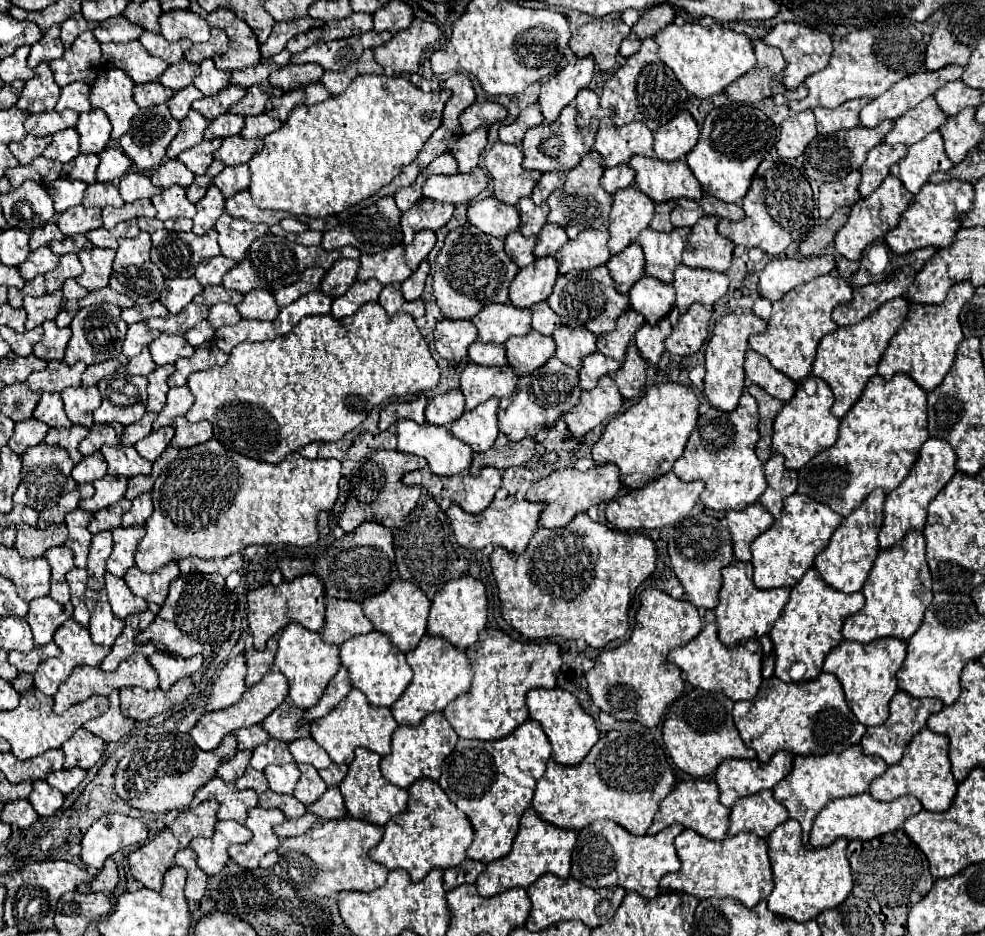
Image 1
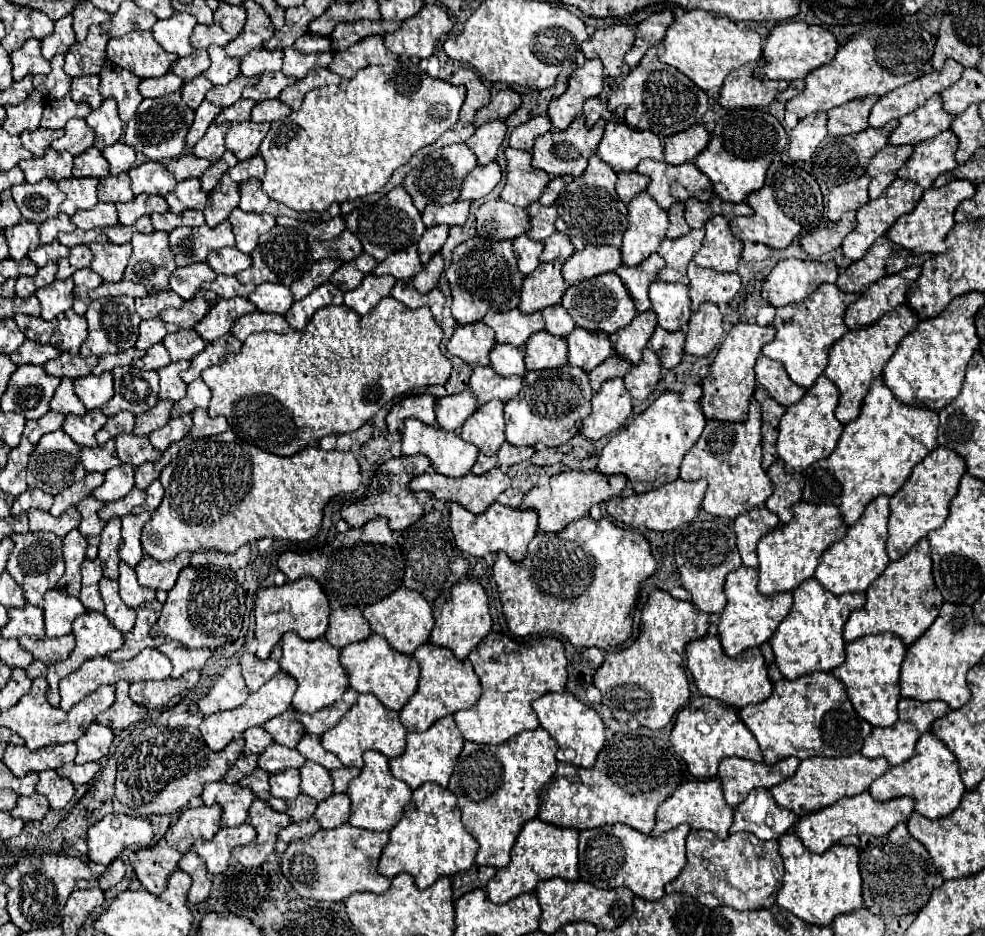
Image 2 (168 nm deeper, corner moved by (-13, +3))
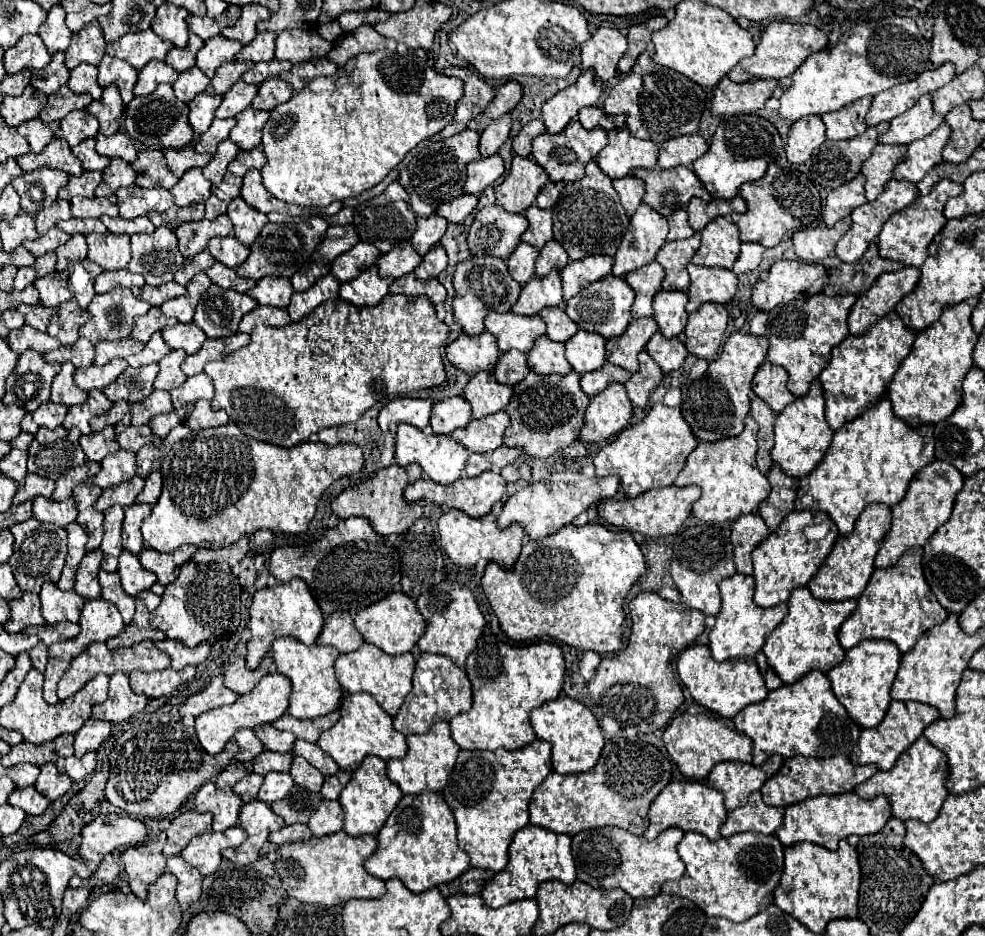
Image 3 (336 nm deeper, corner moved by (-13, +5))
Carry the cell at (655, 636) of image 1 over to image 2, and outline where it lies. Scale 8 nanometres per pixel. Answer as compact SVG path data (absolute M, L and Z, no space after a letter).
M653 590L641 610L641 634L629 650L607 654L593 678L593 684L601 690L601 704L611 708L617 722L629 722L633 718L651 730L665 728L689 700L689 682L683 666L685 646L703 638L707 628L709 614L691 602L671 598L669 592Z

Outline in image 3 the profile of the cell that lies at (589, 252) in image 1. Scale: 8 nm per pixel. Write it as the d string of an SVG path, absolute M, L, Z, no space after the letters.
M587 256L581 260L571 260L559 274L563 280L563 300L567 302L579 290L587 288L591 282L601 280L611 274L611 256Z

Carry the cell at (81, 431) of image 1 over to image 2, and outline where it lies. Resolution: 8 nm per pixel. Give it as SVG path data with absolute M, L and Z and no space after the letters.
M87 410L85 416L67 416L63 422L63 432L67 432L81 446L97 446L95 432L103 428L105 414L101 410Z

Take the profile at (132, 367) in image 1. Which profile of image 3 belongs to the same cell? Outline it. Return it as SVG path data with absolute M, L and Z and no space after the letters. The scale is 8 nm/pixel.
M153 334L151 340L145 344L143 352L137 354L137 360L141 366L145 364L153 364L153 362L159 362L163 356L167 356L171 352L171 348L163 342L161 334Z

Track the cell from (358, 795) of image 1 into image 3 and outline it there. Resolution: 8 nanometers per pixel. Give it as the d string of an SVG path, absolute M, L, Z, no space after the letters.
M367 756L363 760L363 764L351 774L351 780L349 784L343 788L341 796L339 796L339 802L345 810L345 826L343 830L351 836L363 836L363 834L377 834L383 824L387 822L389 814L395 810L395 806L399 804L399 800L403 798L403 792L401 788L391 782L385 774L385 760L381 758L375 758L375 756Z

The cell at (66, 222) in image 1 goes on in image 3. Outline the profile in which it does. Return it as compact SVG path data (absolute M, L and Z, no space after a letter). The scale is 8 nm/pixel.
M105 196L105 198L71 198L71 214L75 218L101 218L103 214L115 218L119 214L117 198Z

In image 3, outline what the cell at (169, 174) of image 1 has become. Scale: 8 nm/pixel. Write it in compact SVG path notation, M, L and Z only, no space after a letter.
M191 146L179 148L179 150L167 150L165 152L167 158L167 166L175 176L183 176L189 168L203 168L205 164L211 162L211 154L199 154L195 152Z

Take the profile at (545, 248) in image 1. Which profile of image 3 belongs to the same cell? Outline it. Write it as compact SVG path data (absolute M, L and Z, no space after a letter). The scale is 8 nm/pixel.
M551 240L541 248L541 252L537 256L535 274L543 276L543 274L549 274L551 270L561 270L563 266L567 266L567 262L569 262L569 256L567 256L565 248L557 240Z

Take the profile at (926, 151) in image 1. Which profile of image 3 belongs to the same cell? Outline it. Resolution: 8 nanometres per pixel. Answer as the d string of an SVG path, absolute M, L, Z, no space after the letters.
M943 122L933 134L915 140L907 146L907 156L895 168L895 178L917 184L933 166L943 162L943 148L951 138L951 128Z

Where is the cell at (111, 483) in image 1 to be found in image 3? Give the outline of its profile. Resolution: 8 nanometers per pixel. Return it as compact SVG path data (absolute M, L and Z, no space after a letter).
M117 450L111 458L101 462L101 472L95 478L89 478L91 484L99 486L101 490L115 488L123 482L129 482L135 476L135 454L129 450Z

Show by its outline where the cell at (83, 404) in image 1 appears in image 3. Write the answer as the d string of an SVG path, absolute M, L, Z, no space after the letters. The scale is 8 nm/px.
M115 358L111 362L107 362L107 366L89 366L89 368L77 368L75 370L75 384L85 390L103 390L109 384L113 384L117 380L117 376L127 368L127 362L123 358Z

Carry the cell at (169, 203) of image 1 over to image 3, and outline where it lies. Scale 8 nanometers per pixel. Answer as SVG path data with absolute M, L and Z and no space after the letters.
M191 168L181 180L169 190L175 198L175 206L189 206L197 202L205 202L211 192L211 182L203 176L201 168Z

